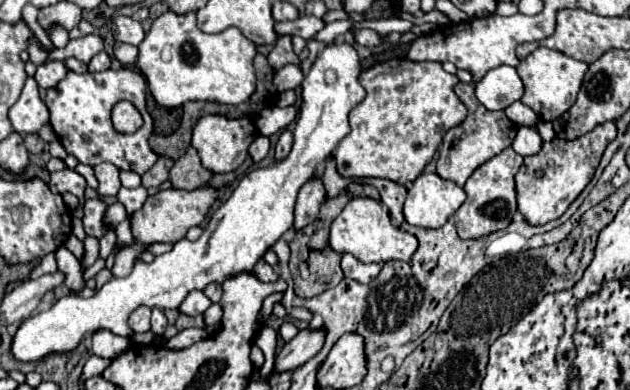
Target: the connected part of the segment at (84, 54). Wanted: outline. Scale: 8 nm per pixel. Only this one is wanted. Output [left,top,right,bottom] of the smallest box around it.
[47,33,103,63]

